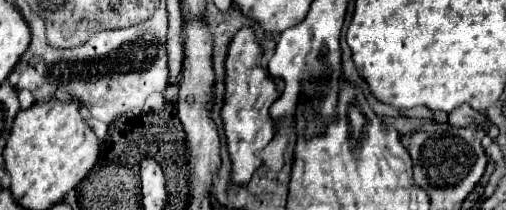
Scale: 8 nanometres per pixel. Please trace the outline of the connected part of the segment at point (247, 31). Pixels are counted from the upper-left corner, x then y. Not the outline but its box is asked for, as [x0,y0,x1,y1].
[221,28,277,186]

